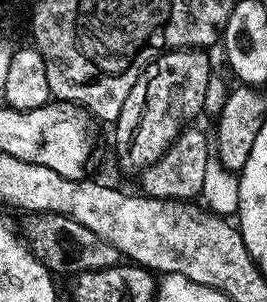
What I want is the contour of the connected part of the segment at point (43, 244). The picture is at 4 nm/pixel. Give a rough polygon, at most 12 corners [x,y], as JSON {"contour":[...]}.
{"contour":[[33,211],[22,238],[53,273],[101,271],[120,251],[70,217]]}

